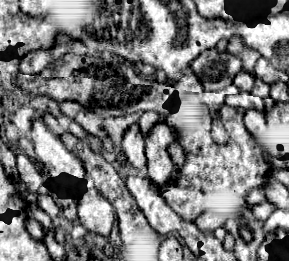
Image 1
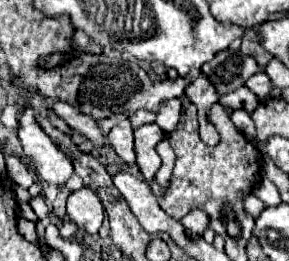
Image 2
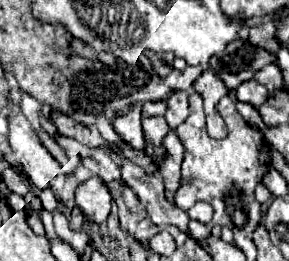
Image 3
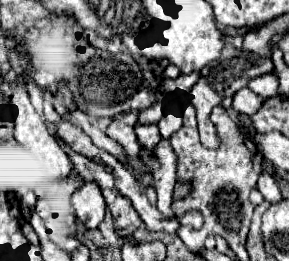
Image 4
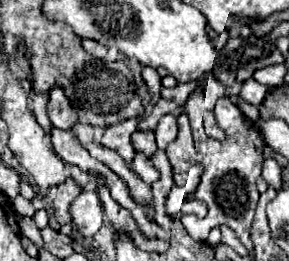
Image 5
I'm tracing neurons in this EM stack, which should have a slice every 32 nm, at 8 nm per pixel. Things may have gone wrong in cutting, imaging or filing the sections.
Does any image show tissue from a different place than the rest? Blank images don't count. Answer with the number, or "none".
none

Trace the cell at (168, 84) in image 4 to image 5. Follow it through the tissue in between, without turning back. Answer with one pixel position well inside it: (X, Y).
(181, 93)

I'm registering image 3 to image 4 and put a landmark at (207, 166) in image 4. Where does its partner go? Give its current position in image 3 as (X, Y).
(214, 158)

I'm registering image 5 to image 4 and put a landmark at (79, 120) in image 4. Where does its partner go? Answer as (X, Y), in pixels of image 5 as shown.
(75, 130)

